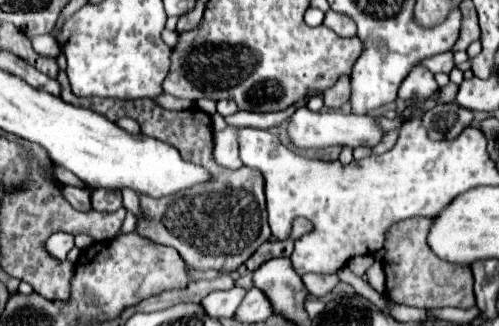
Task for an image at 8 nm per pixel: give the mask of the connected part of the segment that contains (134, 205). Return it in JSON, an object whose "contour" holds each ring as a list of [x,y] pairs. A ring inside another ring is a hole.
{"contour":[[[124,188],[124,190],[122,190],[122,196],[124,196],[124,208],[130,210],[134,216],[142,218],[144,214],[142,214],[142,210],[140,210],[140,198],[138,198],[138,194],[132,192],[132,190],[128,190],[128,188]]]}

